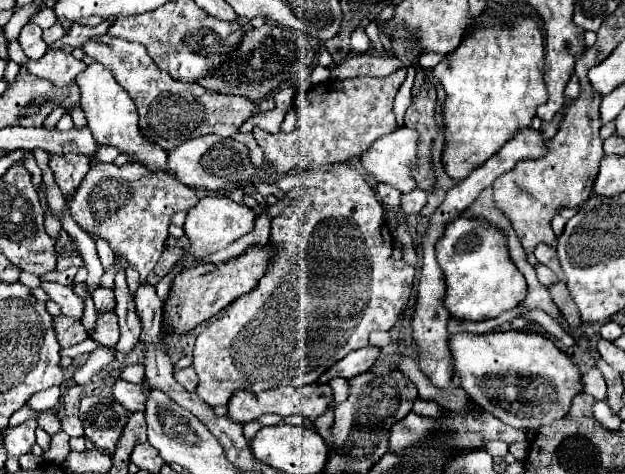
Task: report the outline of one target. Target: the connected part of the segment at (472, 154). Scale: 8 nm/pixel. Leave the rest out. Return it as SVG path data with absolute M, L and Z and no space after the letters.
M481 16L471 36L463 38L461 46L447 54L447 58L431 70L435 82L441 82L447 96L443 102L445 122L445 146L443 146L443 170L453 182L465 180L475 168L487 162L499 148L515 136L521 128L529 128L535 118L537 106L547 102L547 88L543 82L543 38L531 18L515 20L511 28L503 28L495 18Z

